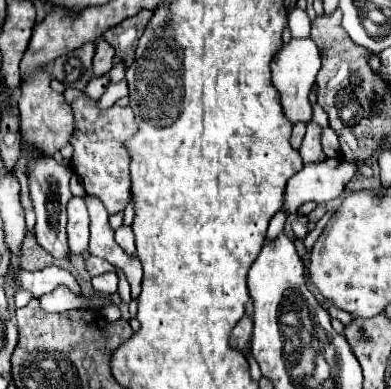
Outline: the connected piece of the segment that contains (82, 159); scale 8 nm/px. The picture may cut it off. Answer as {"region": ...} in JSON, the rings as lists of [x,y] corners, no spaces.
{"region":[[[67,88],[63,92],[67,102],[75,112],[75,132],[71,136],[71,144],[75,148],[71,158],[71,170],[77,172],[83,180],[85,192],[97,196],[109,214],[121,212],[129,202],[129,150],[125,142],[137,134],[137,122],[133,110],[111,106],[109,110],[99,110],[95,100],[85,98],[83,92]]]}

